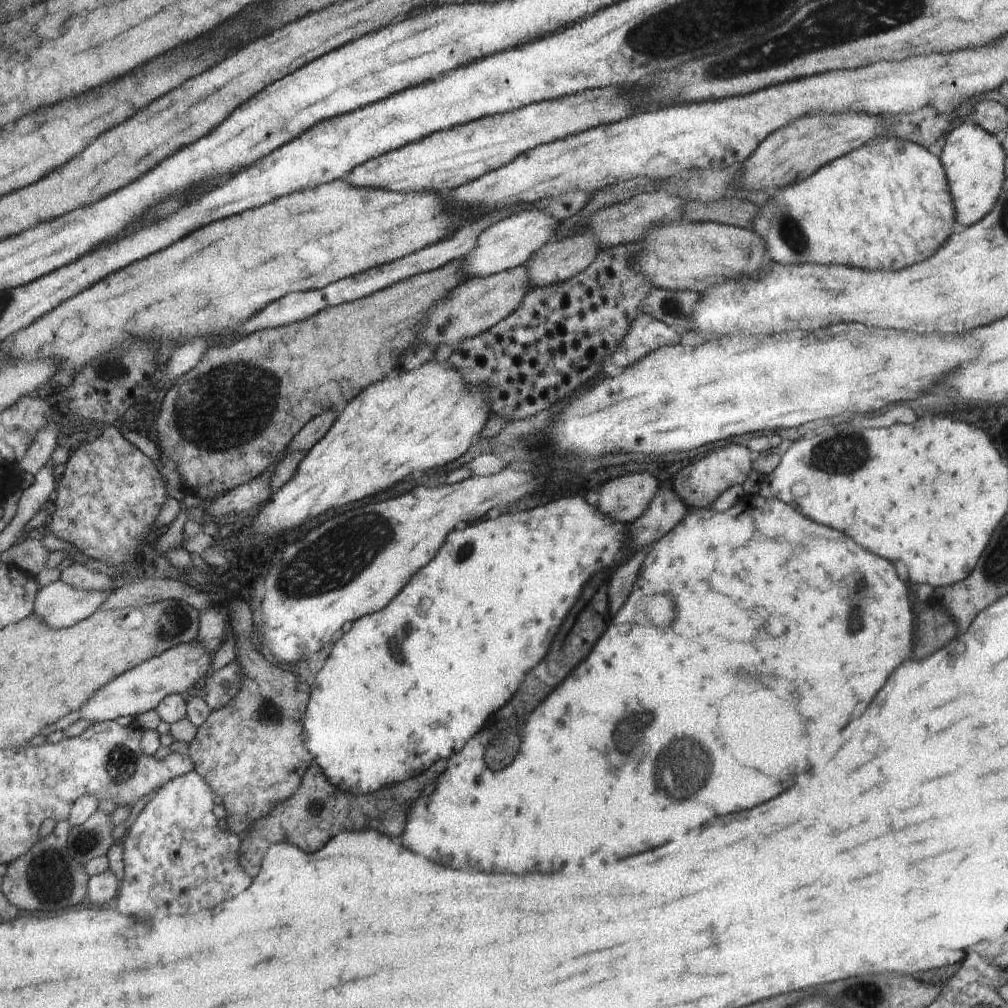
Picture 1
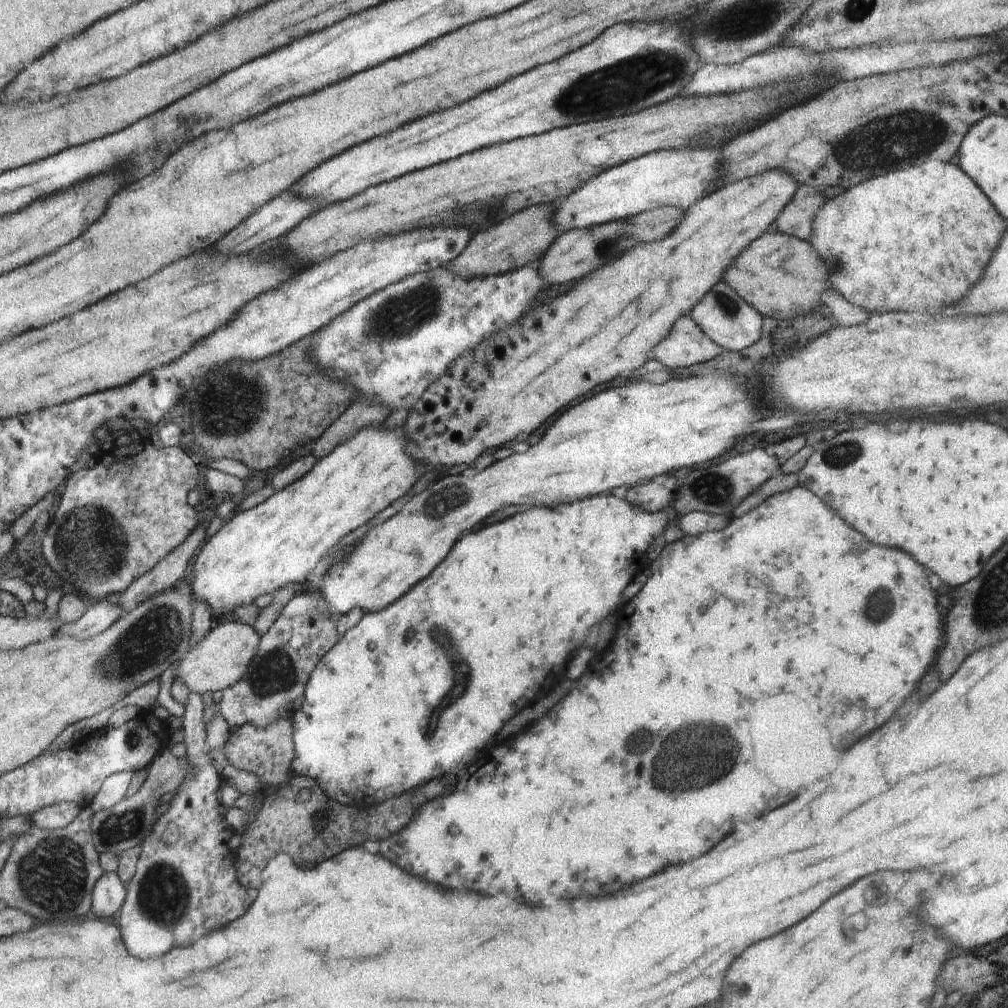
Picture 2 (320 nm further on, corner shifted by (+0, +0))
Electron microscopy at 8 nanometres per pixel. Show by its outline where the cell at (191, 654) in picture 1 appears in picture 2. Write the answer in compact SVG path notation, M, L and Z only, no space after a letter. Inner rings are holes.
M229 621L218 624L212 629L206 638L195 647L192 646L185 657L178 662L176 679L180 679L190 691L200 694L206 690L229 689L237 684L246 672L250 670L255 655L258 654L259 643L262 642L262 634L252 625L240 621Z

